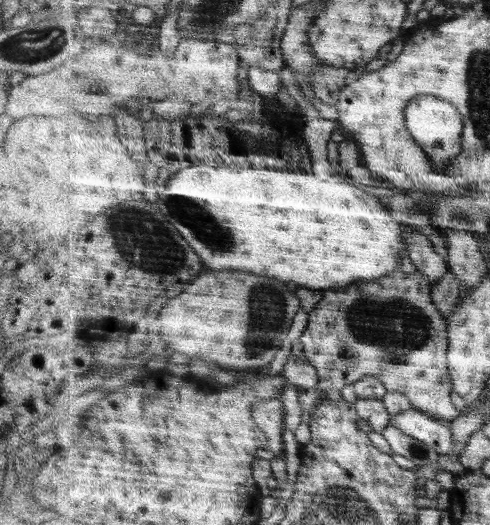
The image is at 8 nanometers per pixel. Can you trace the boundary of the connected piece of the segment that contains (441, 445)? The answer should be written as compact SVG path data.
M417 408L393 416L392 425L413 437L422 439L442 455L449 455L455 450L455 435L452 435L452 427L443 425L438 419L431 418L430 414Z

